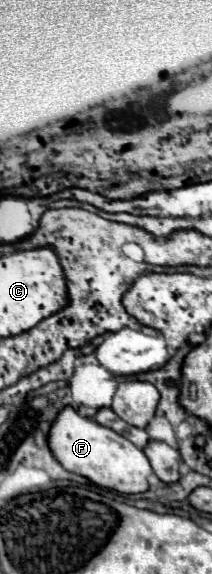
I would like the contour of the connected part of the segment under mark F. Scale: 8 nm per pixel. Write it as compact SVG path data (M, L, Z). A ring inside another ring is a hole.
M64 407L60 411L56 423L52 425L48 443L54 457L64 469L84 475L100 487L114 489L118 493L144 493L148 489L148 477L152 475L152 467L144 451L116 431L102 427L94 419L78 415L72 407Z

